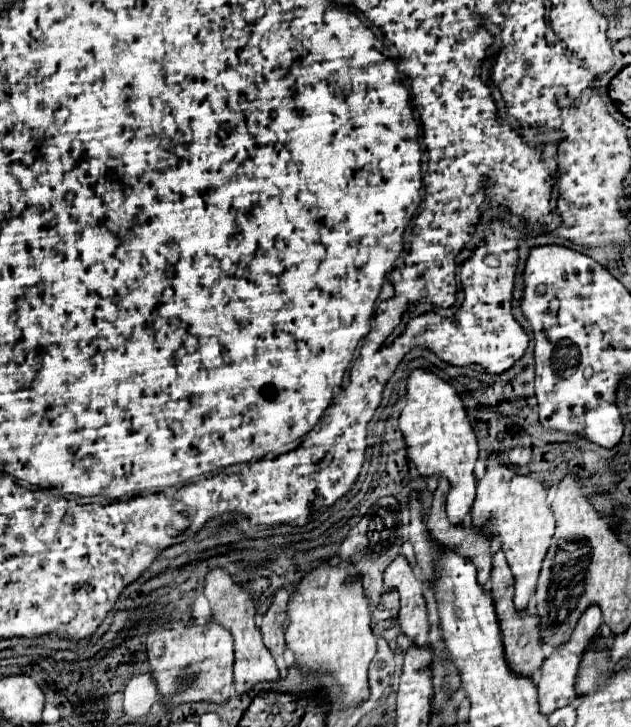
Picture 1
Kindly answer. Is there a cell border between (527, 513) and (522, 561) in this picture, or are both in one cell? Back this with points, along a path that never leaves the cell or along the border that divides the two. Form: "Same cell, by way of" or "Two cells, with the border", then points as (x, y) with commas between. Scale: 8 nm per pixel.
Same cell, by way of (525, 537)

